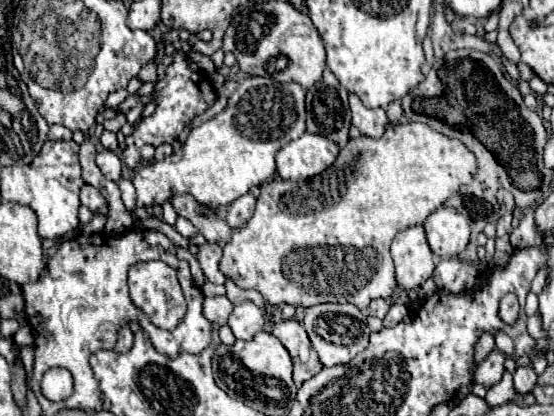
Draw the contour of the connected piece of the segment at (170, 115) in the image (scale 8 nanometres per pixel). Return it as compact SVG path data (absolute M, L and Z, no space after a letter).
M183 49L173 53L173 61L165 67L165 77L157 79L153 95L155 95L155 103L157 103L155 113L151 117L147 117L147 119L139 119L135 123L133 133L125 137L123 163L127 165L127 169L135 169L139 165L139 161L141 161L139 149L141 147L145 147L145 145L159 147L161 143L175 143L179 139L179 135L183 133L183 129L187 127L187 123L193 117L201 115L205 109L209 109L217 99L215 87L211 85L209 77L205 73L195 71L195 69L189 67L187 55L185 55Z

